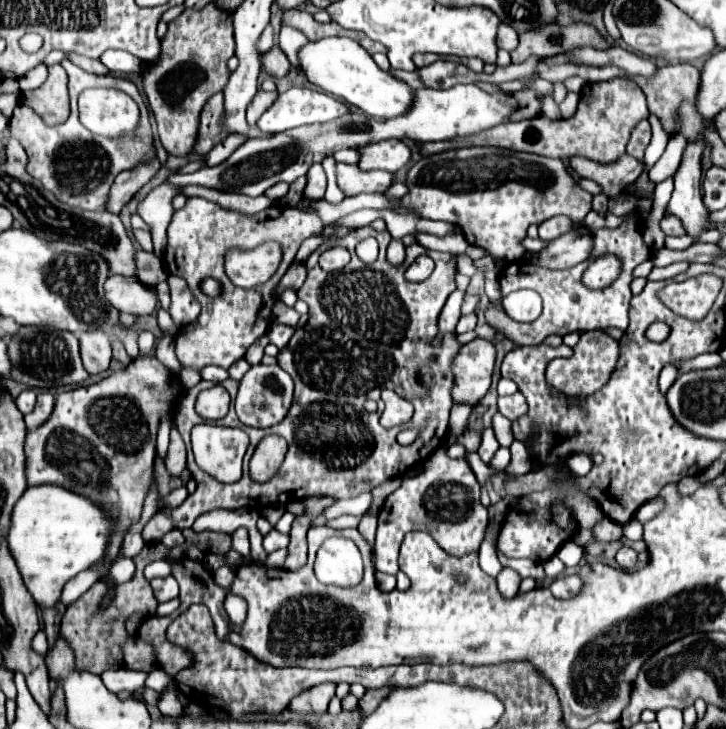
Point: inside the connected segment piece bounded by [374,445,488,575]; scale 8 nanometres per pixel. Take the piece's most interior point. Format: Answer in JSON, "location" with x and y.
{"location":[444,500]}

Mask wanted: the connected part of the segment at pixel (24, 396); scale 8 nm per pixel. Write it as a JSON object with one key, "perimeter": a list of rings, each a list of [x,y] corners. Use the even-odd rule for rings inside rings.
{"perimeter":[[[24,389],[18,397],[16,397],[16,405],[18,405],[18,409],[26,415],[26,413],[30,413],[32,409],[34,409],[34,405],[36,405],[36,393],[32,391],[32,389]]]}

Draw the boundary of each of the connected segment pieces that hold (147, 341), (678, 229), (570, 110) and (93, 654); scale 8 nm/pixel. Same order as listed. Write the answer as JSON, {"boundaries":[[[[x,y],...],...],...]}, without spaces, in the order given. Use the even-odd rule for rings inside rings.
{"boundaries":[[[[150,331],[140,332],[138,337],[138,346],[143,354],[149,353],[155,346],[155,337]]],[[[664,215],[660,227],[666,235],[686,235],[686,229],[684,229],[682,221],[678,221],[678,217],[672,217],[672,215]]],[[[568,93],[566,95],[566,99],[560,103],[560,113],[562,113],[562,117],[564,119],[568,119],[568,117],[572,117],[574,113],[576,113],[576,105],[578,105],[578,93]]],[[[154,543],[154,545],[146,545],[142,549],[140,555],[134,557],[136,563],[136,573],[128,583],[122,583],[116,587],[116,597],[114,601],[100,611],[100,601],[106,595],[106,585],[102,581],[94,583],[78,601],[74,601],[72,605],[68,605],[64,617],[62,617],[62,629],[60,635],[72,645],[74,653],[76,653],[76,665],[78,669],[90,671],[90,673],[104,673],[108,669],[120,669],[122,667],[122,641],[126,641],[128,631],[124,627],[126,619],[132,613],[142,613],[142,615],[154,615],[158,601],[152,593],[150,583],[144,579],[144,567],[156,559],[164,559],[170,553],[170,549],[166,549],[162,543]]]]}

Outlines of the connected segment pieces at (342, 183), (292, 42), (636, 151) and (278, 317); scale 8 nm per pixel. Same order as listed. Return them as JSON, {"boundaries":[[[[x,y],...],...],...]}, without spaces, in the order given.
{"boundaries":[[[[336,163],[336,179],[338,187],[348,197],[360,193],[384,193],[394,183],[392,173],[362,171],[358,165],[346,165],[346,163]]],[[[282,27],[280,31],[280,49],[286,53],[286,57],[290,59],[290,63],[298,69],[298,59],[296,59],[296,53],[302,45],[306,45],[306,37],[302,37],[302,33],[298,33],[296,29],[290,29],[290,27]]],[[[642,119],[632,129],[626,153],[632,155],[632,157],[636,157],[636,159],[644,159],[644,149],[648,147],[648,143],[650,143],[650,123],[648,123],[648,119]]],[[[276,301],[276,305],[272,307],[272,319],[274,319],[276,323],[284,323],[284,325],[296,327],[300,315],[298,315],[292,307],[286,307],[282,301]]]]}

